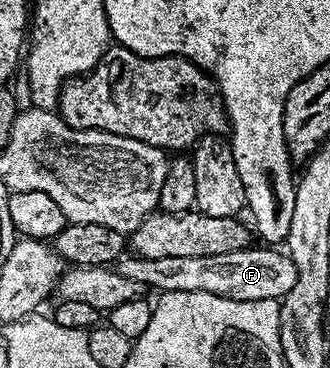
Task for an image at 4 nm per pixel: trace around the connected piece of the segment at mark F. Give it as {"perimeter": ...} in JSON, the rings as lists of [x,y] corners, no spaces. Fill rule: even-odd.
{"perimeter":[[[251,245],[236,253],[220,253],[216,257],[144,259],[130,253],[118,260],[116,270],[132,281],[140,281],[143,288],[155,287],[155,292],[158,293],[207,291],[220,297],[228,297],[232,301],[281,301],[286,298],[288,289],[292,289],[292,285],[296,285],[298,280],[296,265],[291,261],[289,254],[266,245]]]}

